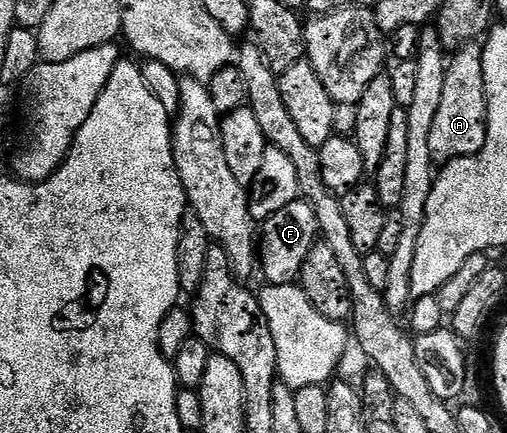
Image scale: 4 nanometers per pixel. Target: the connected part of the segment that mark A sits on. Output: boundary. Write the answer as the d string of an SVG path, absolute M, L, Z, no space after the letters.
M466 44L450 57L441 107L433 118L433 130L429 134L429 151L436 165L442 166L480 152L487 141L487 91L485 90L485 66L483 44Z

